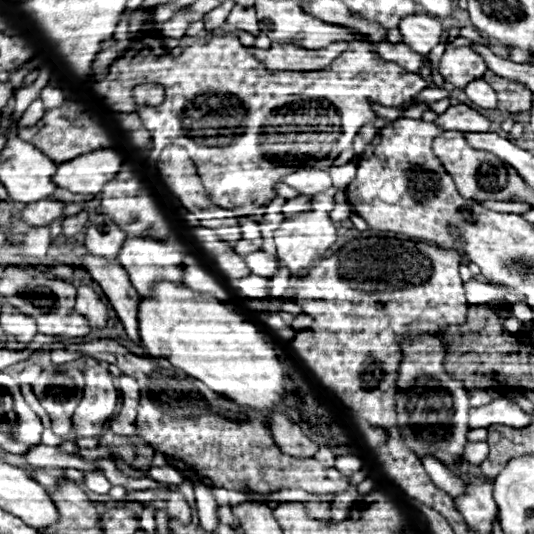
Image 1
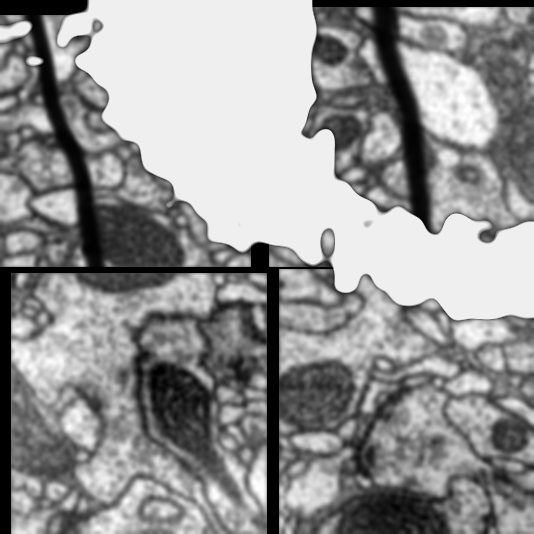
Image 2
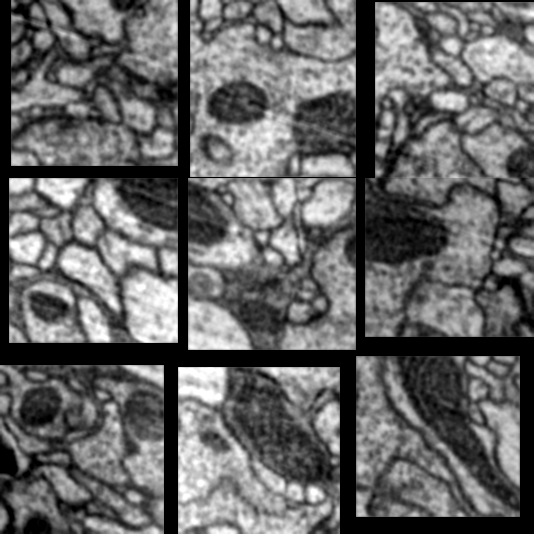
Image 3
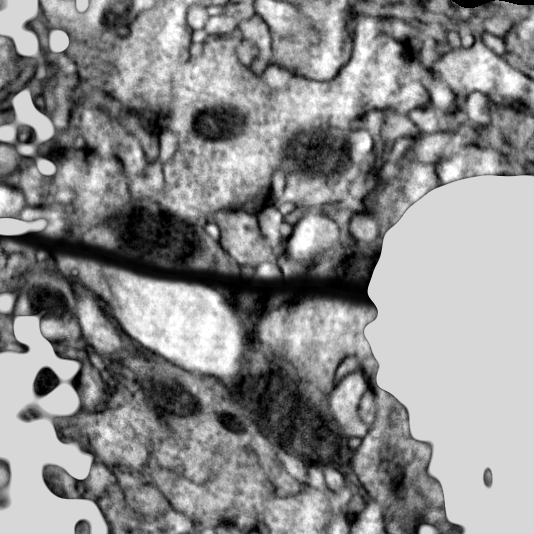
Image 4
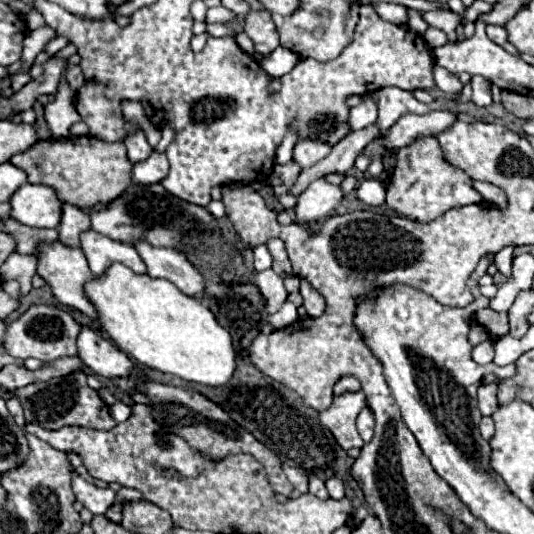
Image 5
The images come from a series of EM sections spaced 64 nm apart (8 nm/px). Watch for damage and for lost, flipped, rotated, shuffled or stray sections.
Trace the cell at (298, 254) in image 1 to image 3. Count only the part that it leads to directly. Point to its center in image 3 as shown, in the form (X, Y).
(331, 200)

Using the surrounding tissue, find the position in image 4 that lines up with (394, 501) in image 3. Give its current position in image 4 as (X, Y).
(410, 506)

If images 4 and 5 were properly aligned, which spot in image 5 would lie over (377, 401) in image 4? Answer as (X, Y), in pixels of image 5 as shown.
(374, 418)

